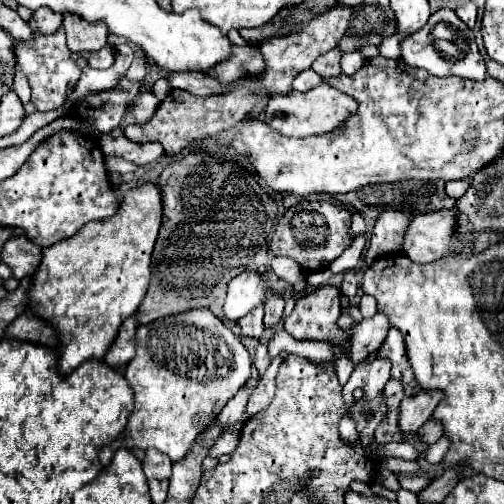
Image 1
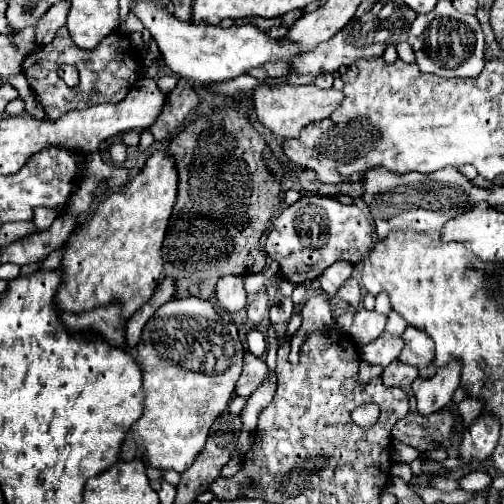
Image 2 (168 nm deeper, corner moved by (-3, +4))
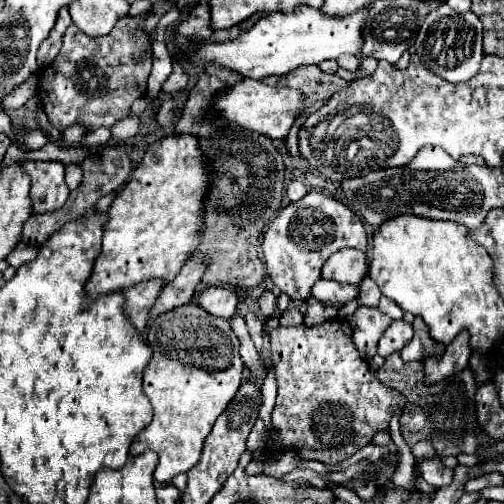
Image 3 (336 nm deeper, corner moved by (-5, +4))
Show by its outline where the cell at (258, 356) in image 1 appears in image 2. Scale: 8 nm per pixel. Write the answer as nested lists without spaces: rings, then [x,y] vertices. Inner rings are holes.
[[[251,329],[247,333],[247,345],[249,345],[249,351],[255,355],[255,357],[263,357],[265,351],[267,351],[267,341],[265,341],[265,335],[257,329]]]

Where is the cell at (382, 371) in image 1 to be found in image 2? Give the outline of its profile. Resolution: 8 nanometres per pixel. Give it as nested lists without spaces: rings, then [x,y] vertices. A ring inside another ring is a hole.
[[[383,333],[373,343],[361,347],[359,357],[361,357],[363,363],[387,367],[389,363],[393,363],[399,357],[401,349],[403,349],[403,341],[401,341],[399,335],[387,335],[387,333]]]

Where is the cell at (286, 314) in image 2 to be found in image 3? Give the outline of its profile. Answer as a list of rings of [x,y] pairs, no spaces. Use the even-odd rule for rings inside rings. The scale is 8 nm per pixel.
[[[287,309],[285,313],[281,313],[279,323],[281,323],[283,327],[289,327],[289,325],[299,325],[299,323],[303,323],[303,315],[299,313],[299,309]]]

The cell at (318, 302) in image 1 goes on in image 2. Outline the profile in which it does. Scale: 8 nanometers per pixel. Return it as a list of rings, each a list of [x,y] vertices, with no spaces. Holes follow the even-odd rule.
[[[339,261],[339,263],[333,263],[331,267],[327,267],[323,271],[323,275],[319,277],[319,283],[329,297],[335,297],[335,293],[351,277],[351,273],[353,273],[353,263]]]

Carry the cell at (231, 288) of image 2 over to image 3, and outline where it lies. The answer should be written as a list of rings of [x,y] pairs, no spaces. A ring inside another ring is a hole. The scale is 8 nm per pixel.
[[[207,287],[207,289],[203,289],[203,293],[199,293],[195,297],[195,303],[199,307],[207,309],[207,313],[211,313],[215,317],[229,319],[235,313],[237,297],[225,287]]]

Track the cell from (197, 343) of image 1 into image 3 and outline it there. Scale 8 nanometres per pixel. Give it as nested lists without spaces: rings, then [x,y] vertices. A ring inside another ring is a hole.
[[[193,303],[151,319],[147,329],[147,341],[153,347],[153,357],[143,371],[143,393],[153,405],[153,421],[135,437],[131,445],[131,455],[139,455],[147,449],[155,451],[159,455],[155,481],[165,483],[179,473],[187,473],[199,461],[205,437],[211,433],[217,417],[227,409],[229,401],[235,397],[241,385],[243,361],[239,357],[239,339],[231,331],[229,319],[213,317]]]

